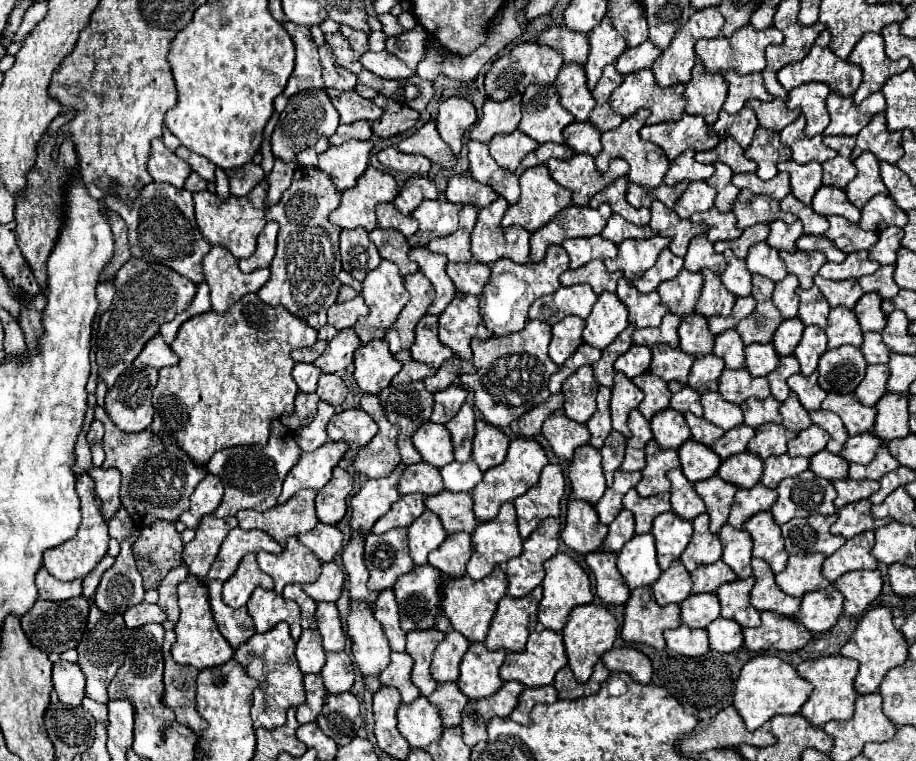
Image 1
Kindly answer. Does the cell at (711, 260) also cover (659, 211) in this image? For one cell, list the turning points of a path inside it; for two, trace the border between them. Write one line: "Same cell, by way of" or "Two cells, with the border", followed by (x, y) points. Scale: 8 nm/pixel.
Two cells, with the border (683, 258), (686, 255), (688, 246), (690, 245), (690, 240), (692, 240), (694, 236), (699, 236), (700, 234), (707, 233)

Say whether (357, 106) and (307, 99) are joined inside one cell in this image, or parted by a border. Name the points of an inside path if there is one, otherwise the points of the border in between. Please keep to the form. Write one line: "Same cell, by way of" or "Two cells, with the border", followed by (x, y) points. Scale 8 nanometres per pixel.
Two cells, with the border (326, 89), (326, 92), (330, 97), (331, 103), (333, 104), (333, 107), (338, 111), (339, 125)

